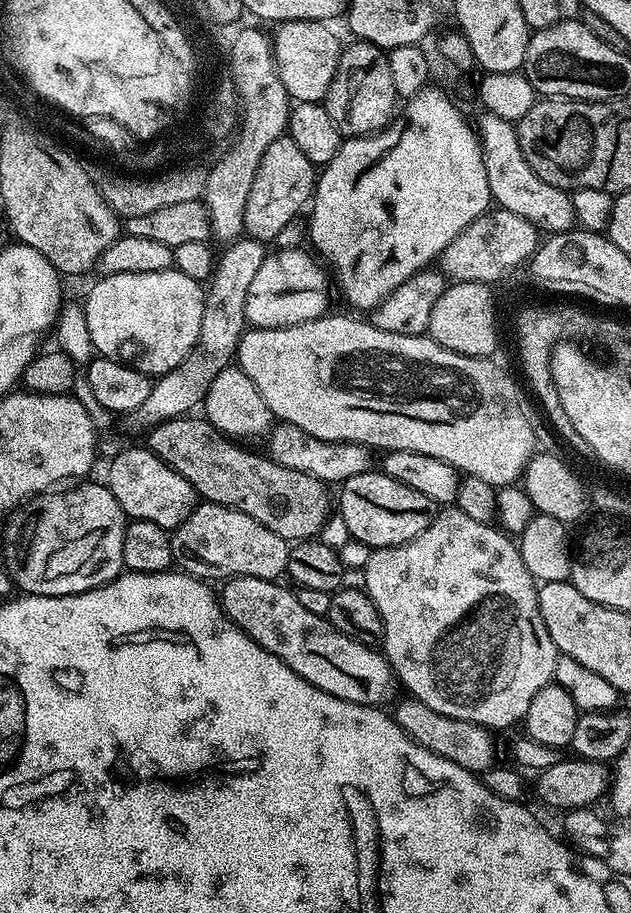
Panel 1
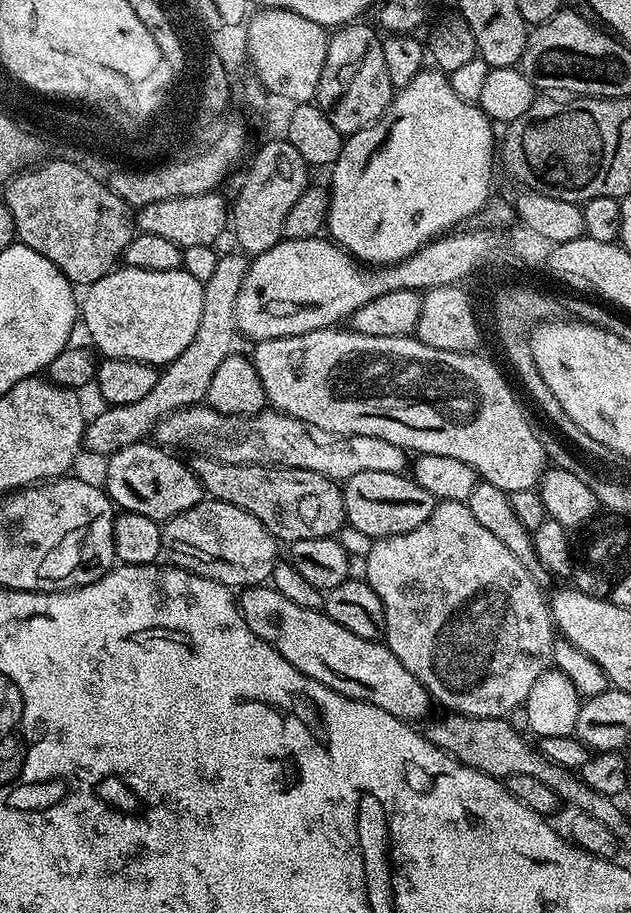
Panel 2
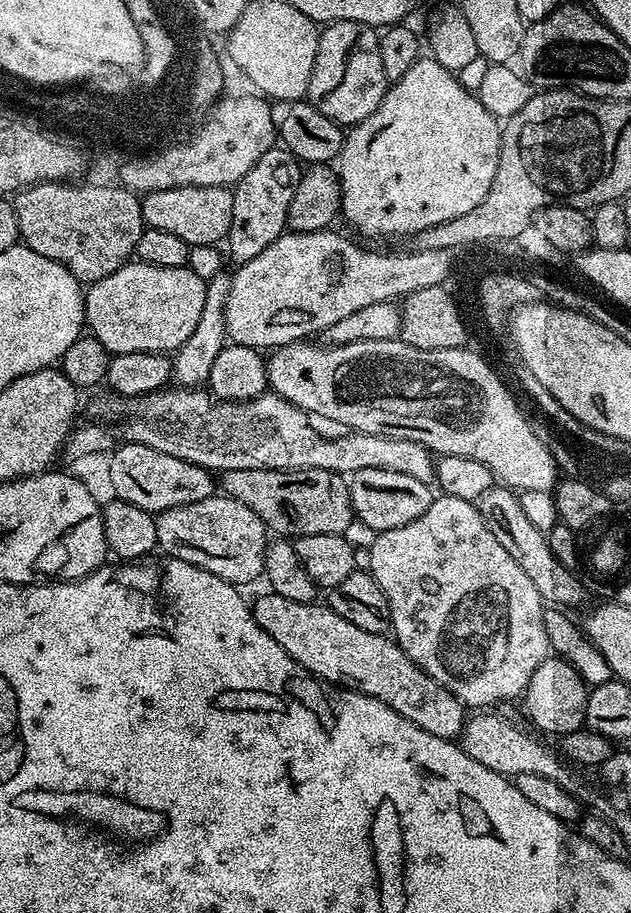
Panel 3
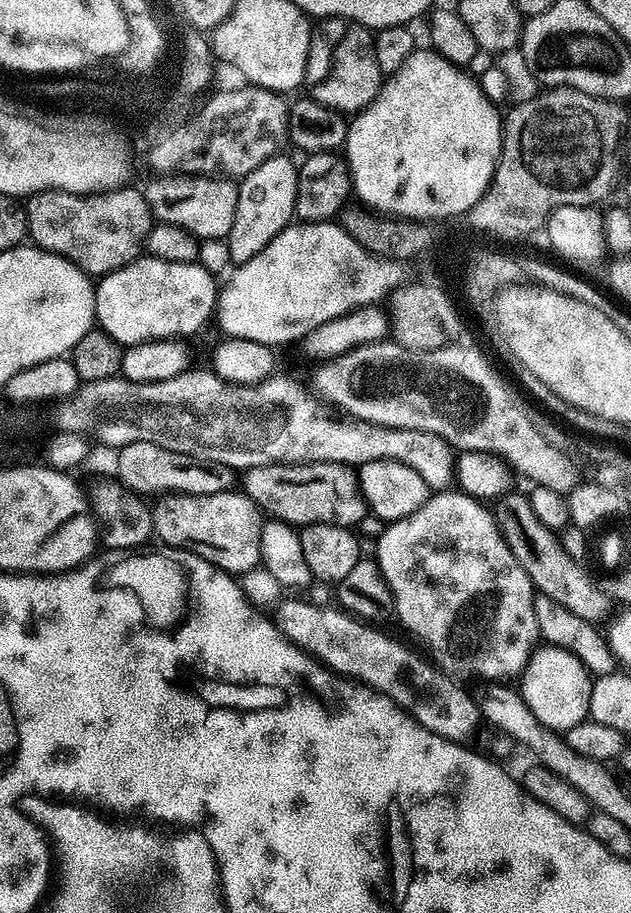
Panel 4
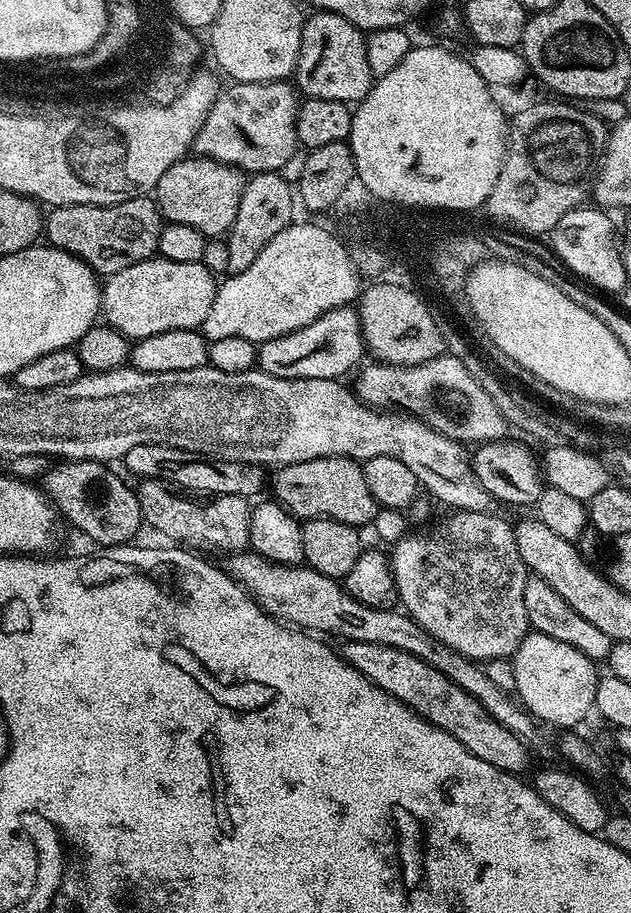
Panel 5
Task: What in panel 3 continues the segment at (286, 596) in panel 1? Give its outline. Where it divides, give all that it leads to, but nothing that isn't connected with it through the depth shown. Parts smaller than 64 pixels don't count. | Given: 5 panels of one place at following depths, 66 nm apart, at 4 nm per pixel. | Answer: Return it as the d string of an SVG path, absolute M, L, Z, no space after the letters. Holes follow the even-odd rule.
M275 594L267 595L258 597L256 604L254 600L252 616L286 654L293 656L312 675L337 686L347 682L357 692L386 702L386 706L398 710L402 718L443 740L452 740L463 732L466 705L454 698L446 686L434 682L430 674L423 672L395 639L362 630L354 626L354 622L346 622L346 618L338 618L338 614L326 610L323 603L303 604Z

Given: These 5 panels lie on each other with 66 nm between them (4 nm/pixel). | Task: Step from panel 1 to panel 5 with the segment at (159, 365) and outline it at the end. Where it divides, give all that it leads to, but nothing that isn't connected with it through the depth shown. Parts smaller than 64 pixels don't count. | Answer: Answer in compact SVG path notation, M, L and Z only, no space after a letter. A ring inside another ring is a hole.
M143 260L103 281L102 316L132 342L166 330L199 329L206 314L210 314L217 287L217 277L202 262Z

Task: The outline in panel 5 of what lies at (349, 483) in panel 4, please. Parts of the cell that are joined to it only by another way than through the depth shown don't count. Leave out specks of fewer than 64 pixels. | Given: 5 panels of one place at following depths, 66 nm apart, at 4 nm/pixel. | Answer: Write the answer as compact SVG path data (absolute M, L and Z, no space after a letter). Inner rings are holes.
M349 456L314 458L310 462L279 465L273 472L276 473L270 476L271 495L276 503L301 522L330 518L334 522L349 524L351 528L358 529L377 519L378 505L374 494L370 494L370 486L366 486L359 460L352 460Z

